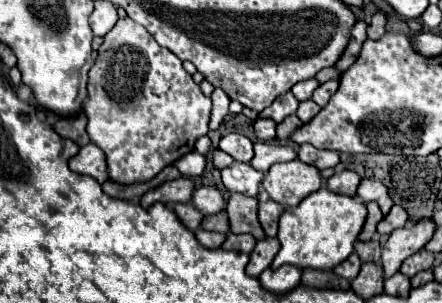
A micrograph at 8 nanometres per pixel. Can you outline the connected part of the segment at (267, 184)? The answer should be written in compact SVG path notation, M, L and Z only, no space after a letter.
M300 159L272 165L262 179L262 187L268 191L270 199L284 207L296 207L306 195L320 189L320 185L320 171Z

